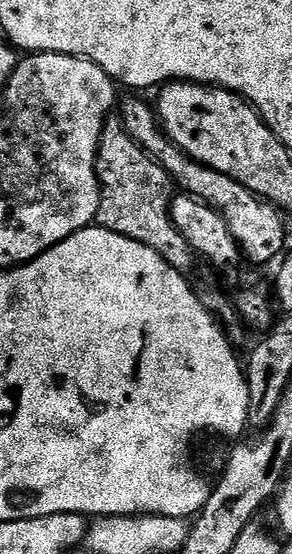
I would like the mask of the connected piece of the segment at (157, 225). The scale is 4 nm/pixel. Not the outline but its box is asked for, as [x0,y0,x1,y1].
[96,115,196,274]

